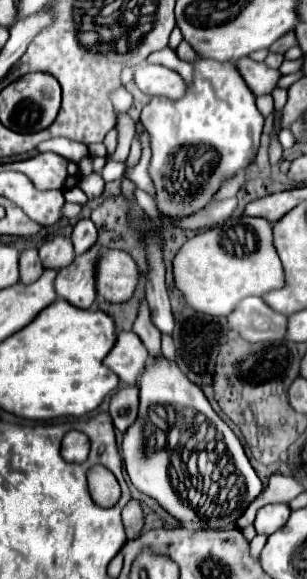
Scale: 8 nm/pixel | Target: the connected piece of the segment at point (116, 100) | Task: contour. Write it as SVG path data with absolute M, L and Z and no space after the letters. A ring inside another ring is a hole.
M119 89L115 95L113 95L113 105L119 107L119 109L129 109L133 103L133 97L127 89Z

